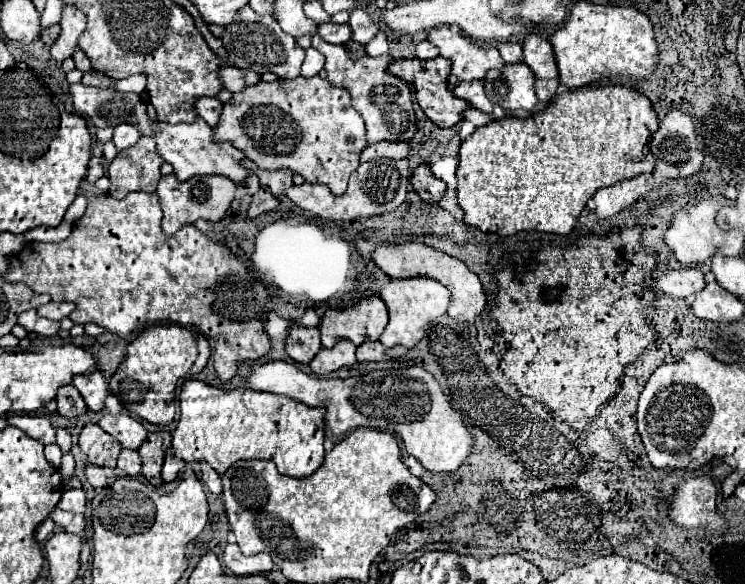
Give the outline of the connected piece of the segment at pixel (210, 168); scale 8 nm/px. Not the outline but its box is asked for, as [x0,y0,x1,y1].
[152,117,248,185]

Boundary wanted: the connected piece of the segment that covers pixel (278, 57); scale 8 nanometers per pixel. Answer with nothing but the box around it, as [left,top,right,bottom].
[220,5,304,79]

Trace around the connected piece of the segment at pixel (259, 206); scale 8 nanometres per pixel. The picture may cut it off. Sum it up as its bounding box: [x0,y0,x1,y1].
[248,187,278,219]

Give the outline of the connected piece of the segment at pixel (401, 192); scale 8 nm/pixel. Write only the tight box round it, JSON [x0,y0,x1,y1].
[284,159,410,221]

